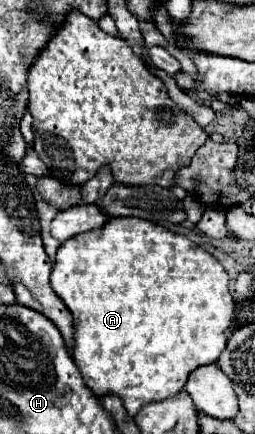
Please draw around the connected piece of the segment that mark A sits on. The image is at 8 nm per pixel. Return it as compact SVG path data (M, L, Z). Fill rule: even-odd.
M112 218L96 232L62 242L50 282L72 314L72 358L84 382L96 396L120 396L130 418L144 404L180 392L192 370L216 362L226 348L226 330L234 314L226 270L186 236L172 234L158 224L140 218Z

